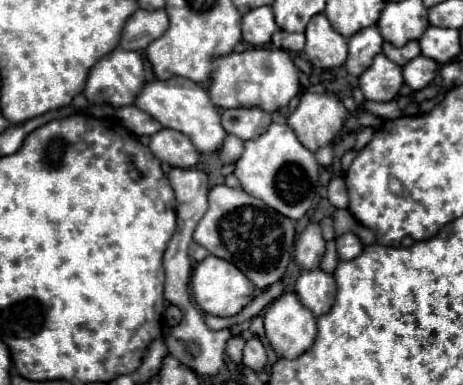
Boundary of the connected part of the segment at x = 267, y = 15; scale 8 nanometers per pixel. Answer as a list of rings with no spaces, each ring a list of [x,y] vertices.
[[[257,7],[251,9],[243,15],[243,41],[255,47],[267,45],[271,41],[271,35],[277,31],[279,27],[275,25],[273,19],[273,11],[269,7]]]

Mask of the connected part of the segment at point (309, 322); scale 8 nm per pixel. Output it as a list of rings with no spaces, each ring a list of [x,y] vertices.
[[[283,293],[265,309],[265,335],[279,357],[299,357],[315,339],[315,315],[295,293]]]

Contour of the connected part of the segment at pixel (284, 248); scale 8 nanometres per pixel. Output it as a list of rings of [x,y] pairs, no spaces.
[[[217,185],[209,191],[209,209],[197,223],[193,241],[203,245],[211,255],[237,265],[239,271],[259,289],[277,283],[291,261],[291,247],[295,241],[295,221],[281,213],[271,213],[263,201],[247,195],[243,189]]]

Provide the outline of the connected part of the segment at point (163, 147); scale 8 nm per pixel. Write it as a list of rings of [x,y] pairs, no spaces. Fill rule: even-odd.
[[[161,129],[159,133],[151,135],[149,141],[151,153],[163,163],[169,163],[173,167],[193,167],[199,161],[199,153],[189,141],[187,135],[175,131],[175,129]]]

